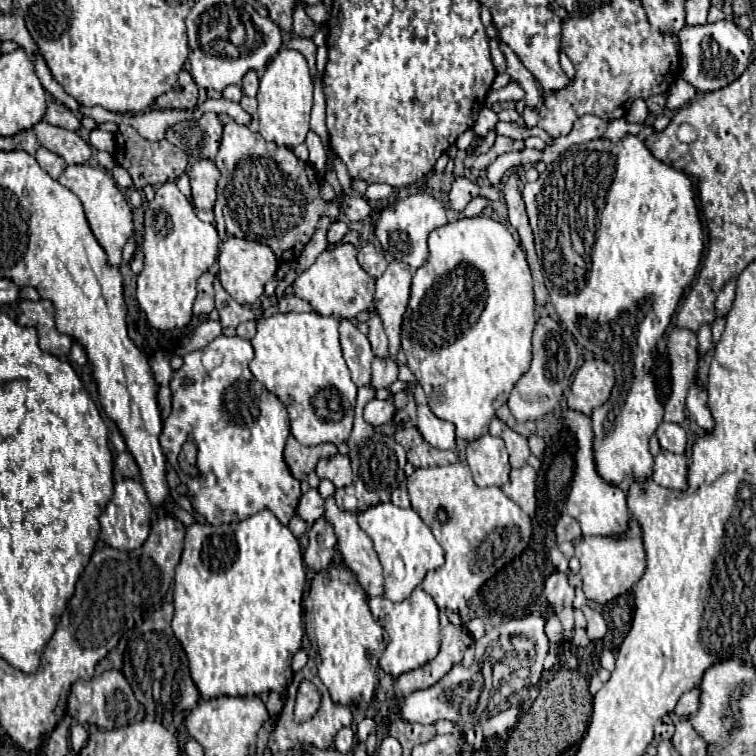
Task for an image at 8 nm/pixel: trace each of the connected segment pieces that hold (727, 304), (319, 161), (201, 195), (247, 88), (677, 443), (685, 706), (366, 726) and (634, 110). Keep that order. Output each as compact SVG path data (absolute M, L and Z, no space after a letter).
M732 279L732 281L728 281L728 283L722 287L722 291L720 291L718 299L716 299L716 319L722 319L722 317L730 311L732 299L734 299L734 289L736 289L734 285L736 285L736 281Z
M310 131L308 137L306 137L306 145L308 145L308 151L310 151L310 165L322 175L324 165L326 165L326 155L324 155L324 147L320 143L320 137Z
M198 161L188 171L192 193L194 193L194 205L202 211L210 211L216 201L216 183L220 179L220 171L214 165L214 161Z
M248 71L248 73L244 75L242 93L248 95L248 97L256 97L256 93L258 93L258 75L256 75L256 71Z
M660 423L658 425L658 441L660 441L660 447L666 449L666 451L672 451L672 453L684 453L686 449L686 433L680 425L676 423Z
M692 689L692 691L684 693L684 695L678 699L674 713L676 713L678 717L682 717L682 715L688 717L688 715L692 715L692 713L698 709L698 705L700 705L700 691L698 691L698 689Z
M366 717L357 725L355 735L357 737L358 742L364 743L371 733L376 732L376 729L376 722L372 718Z
M644 99L635 100L628 113L625 115L625 119L632 121L632 123L644 123L646 117L648 117L648 109L646 109Z

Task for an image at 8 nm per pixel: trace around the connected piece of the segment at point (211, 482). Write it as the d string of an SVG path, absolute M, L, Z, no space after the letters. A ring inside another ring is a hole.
M234 335L216 337L210 345L206 345L200 351L184 355L184 365L174 371L170 389L172 389L172 413L164 421L164 431L160 435L160 445L168 457L168 463L176 469L180 479L188 487L188 499L192 501L194 509L206 517L210 525L224 525L232 521L242 521L252 515L256 515L262 509L272 511L282 525L288 525L288 521L294 517L298 499L300 499L300 481L292 477L288 471L288 465L284 463L284 443L290 435L290 423L288 423L288 411L272 395L256 377L250 373L248 363L252 361L254 351L250 341ZM190 441L198 447L198 469L202 477L192 479L184 475L178 467L178 453L180 447Z

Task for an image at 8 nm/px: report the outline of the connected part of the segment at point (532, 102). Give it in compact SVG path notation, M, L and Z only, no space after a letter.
M500 41L500 51L504 53L506 57L506 71L500 73L494 83L492 83L492 89L502 89L504 85L508 85L510 81L516 81L524 91L526 91L526 107L528 109L534 109L538 99L540 99L540 91L538 91L538 85L534 81L534 75L520 63L520 59L516 57L516 53Z

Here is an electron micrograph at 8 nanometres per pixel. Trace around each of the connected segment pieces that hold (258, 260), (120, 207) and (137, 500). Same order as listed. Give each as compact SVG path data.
M230 237L222 245L222 251L218 255L218 269L220 269L218 277L220 277L220 283L226 289L226 293L240 305L252 305L262 297L264 285L274 277L274 273L278 269L278 261L268 245Z
M88 163L70 165L70 167L64 169L64 173L60 175L58 181L64 187L68 187L82 201L84 211L86 211L86 219L90 223L90 229L92 229L94 237L98 239L98 243L106 251L110 263L120 265L122 263L122 247L126 245L128 237L132 235L134 223L132 223L132 209L126 203L122 191L116 187L112 173L108 173L102 167L90 167Z
M122 479L114 485L114 497L108 503L106 511L100 515L100 525L102 525L102 541L106 545L110 545L112 549L118 551L132 551L138 549L148 533L150 533L150 523L152 523L152 505L146 497L146 491L142 487L142 483L132 481L132 479Z

